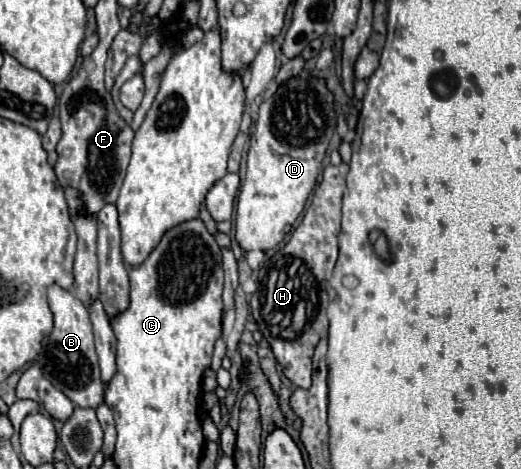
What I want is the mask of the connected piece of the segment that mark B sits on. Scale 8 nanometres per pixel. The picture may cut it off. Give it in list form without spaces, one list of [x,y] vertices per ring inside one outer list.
[[[51,284],[47,292],[49,308],[55,316],[55,326],[51,334],[45,336],[41,342],[41,354],[37,358],[37,364],[39,368],[43,368],[43,376],[49,376],[55,388],[59,388],[75,406],[97,408],[99,404],[103,404],[103,380],[99,376],[89,312],[81,300],[75,300],[69,290],[57,284]]]

